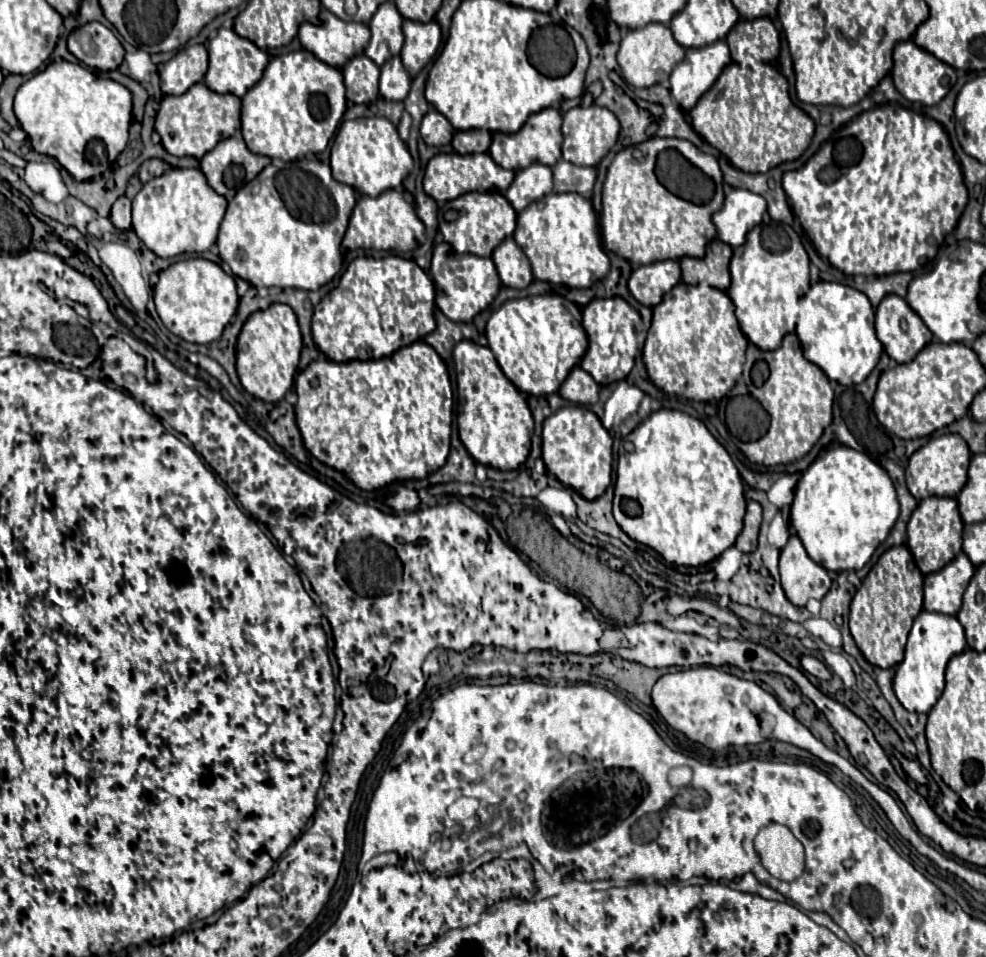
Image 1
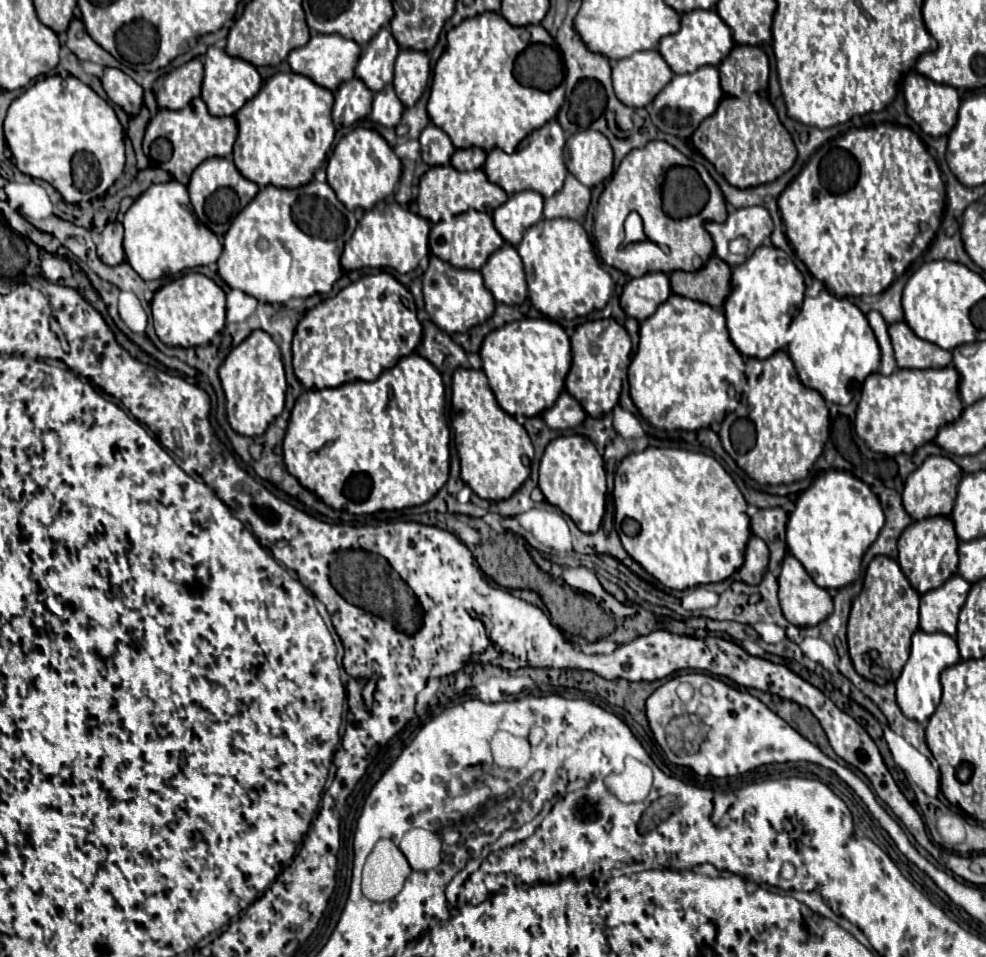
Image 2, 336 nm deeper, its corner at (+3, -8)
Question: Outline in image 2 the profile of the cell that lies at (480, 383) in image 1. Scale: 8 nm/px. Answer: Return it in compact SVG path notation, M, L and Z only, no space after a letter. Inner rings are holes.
M457 370L453 374L453 436L461 458L461 480L483 500L507 500L529 476L533 444L513 416L503 412L487 384L483 370Z

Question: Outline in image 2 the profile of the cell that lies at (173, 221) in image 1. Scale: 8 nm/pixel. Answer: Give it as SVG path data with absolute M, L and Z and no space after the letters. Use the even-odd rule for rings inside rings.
M177 180L149 186L125 212L123 226L125 258L145 280L157 280L169 274L179 274L189 268L217 262L223 250L219 238L195 218L187 188Z

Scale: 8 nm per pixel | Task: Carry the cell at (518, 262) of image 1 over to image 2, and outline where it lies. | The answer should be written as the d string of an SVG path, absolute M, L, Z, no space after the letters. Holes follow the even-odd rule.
M505 244L501 250L493 252L487 264L481 268L483 282L493 298L501 304L517 306L527 298L527 282L521 256L515 246Z

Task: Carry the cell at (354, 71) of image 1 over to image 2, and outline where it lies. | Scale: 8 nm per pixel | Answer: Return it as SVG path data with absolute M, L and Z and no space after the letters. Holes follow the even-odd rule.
M359 78L341 84L335 92L335 104L333 104L335 126L353 126L357 120L369 116L371 102L373 92Z

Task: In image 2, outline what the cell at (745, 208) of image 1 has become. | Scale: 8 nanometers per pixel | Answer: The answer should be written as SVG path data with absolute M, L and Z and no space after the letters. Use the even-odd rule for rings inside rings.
M751 206L751 208L735 210L733 214L729 214L729 218L723 224L707 224L707 230L713 236L715 254L721 260L729 262L729 266L737 266L737 264L745 262L747 256L753 254L753 250L757 246L761 246L765 238L771 236L773 220L765 208ZM739 236L745 236L749 242L747 254L731 254L729 252L729 242Z

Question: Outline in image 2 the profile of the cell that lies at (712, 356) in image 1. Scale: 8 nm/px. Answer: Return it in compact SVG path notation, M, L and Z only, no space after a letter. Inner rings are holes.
M671 294L655 314L641 322L639 346L627 370L631 400L641 416L659 430L697 432L709 428L713 422L722 422L718 435L735 461L731 456L736 452L729 435L729 412L737 408L741 386L745 386L741 358L725 328L725 316L719 310Z

